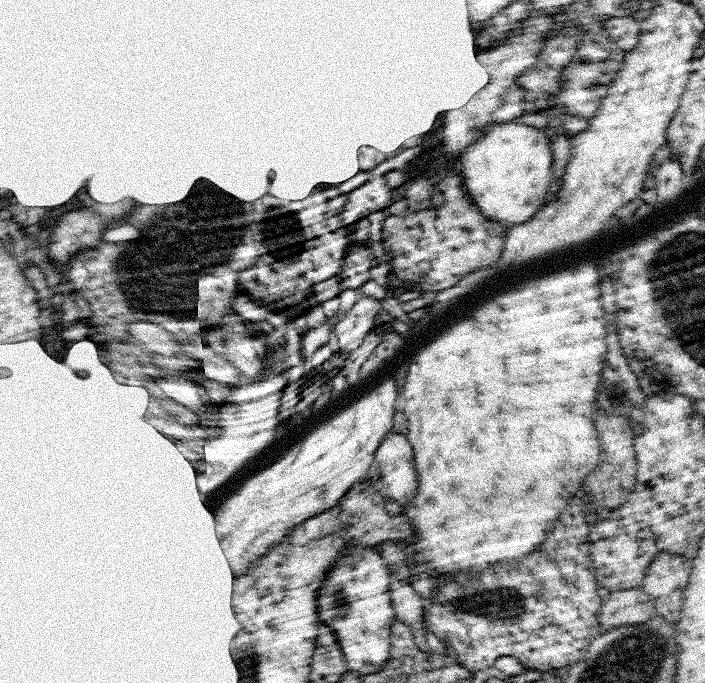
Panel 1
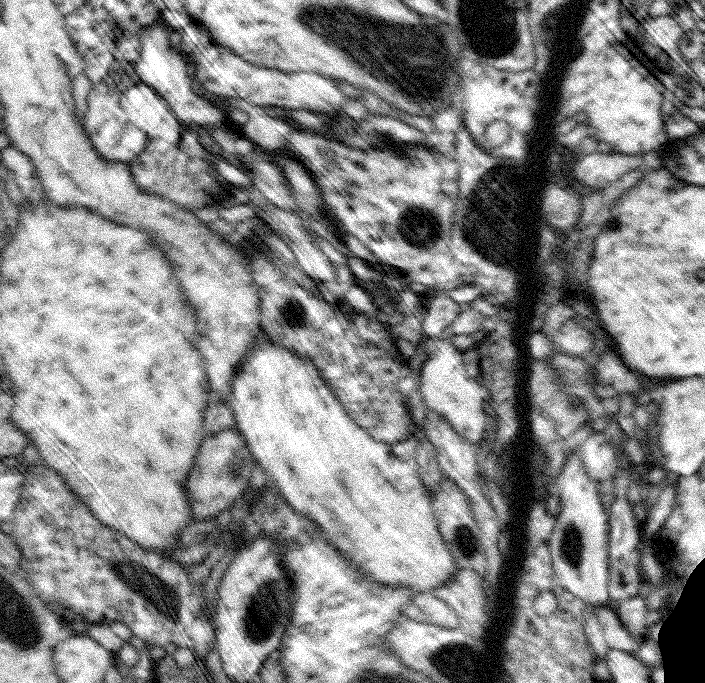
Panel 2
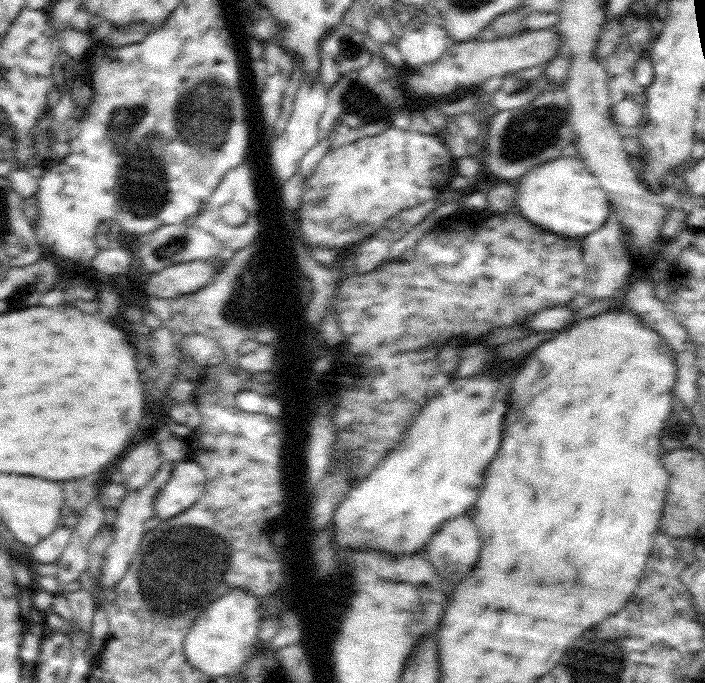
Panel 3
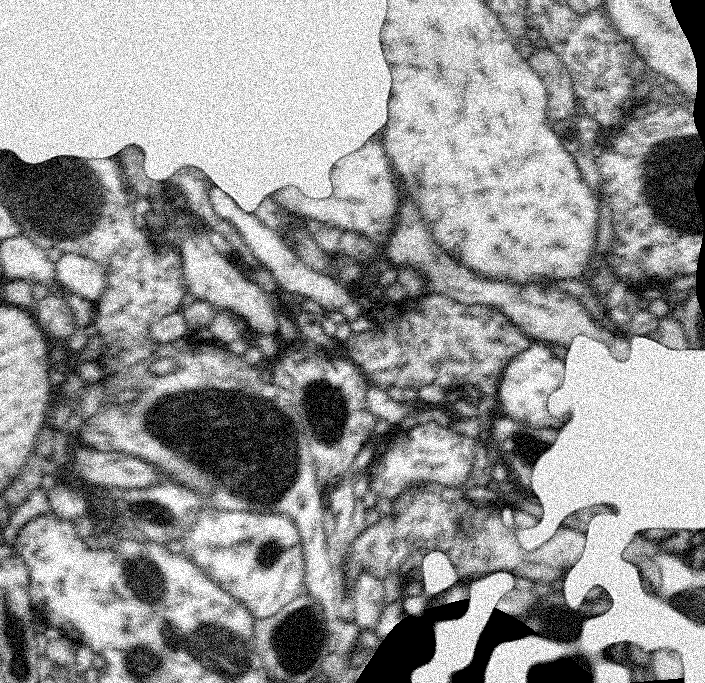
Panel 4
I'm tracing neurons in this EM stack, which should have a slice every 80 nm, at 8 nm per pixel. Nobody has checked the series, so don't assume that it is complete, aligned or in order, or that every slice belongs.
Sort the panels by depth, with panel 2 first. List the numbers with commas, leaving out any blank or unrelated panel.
2, 1, 4, 3

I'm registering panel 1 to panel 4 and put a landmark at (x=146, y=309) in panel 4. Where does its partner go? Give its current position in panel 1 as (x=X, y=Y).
(x=160, y=410)

